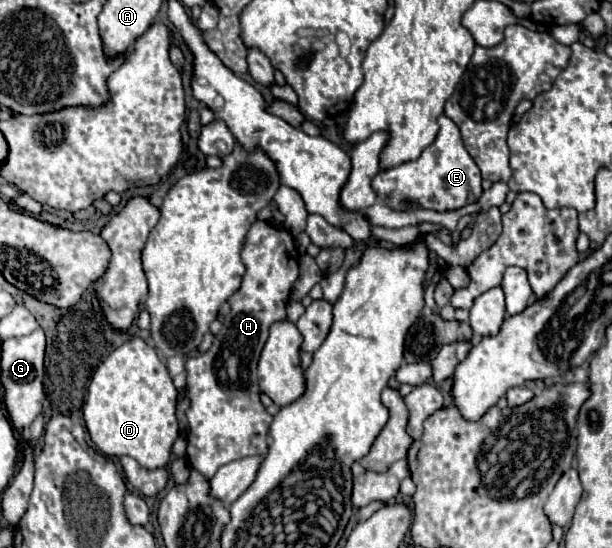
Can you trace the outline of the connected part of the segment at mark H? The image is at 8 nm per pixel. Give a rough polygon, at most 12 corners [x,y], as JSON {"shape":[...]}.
{"shape":[[257,220],[245,276],[185,362],[189,466],[267,454],[257,362],[299,278],[289,230]]}

